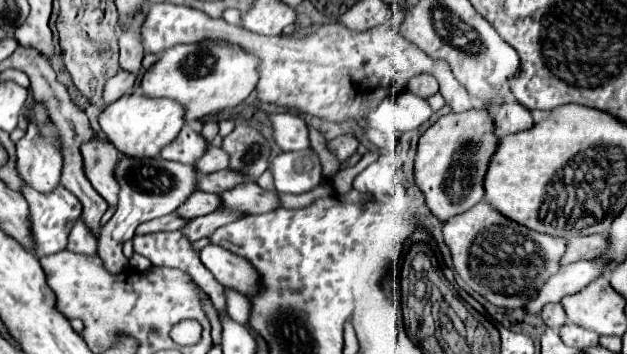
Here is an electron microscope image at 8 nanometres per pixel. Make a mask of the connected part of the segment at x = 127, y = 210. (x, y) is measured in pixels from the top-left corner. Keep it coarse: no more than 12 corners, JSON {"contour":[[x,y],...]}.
{"contour":[[122,155],[118,209],[100,233],[110,273],[128,265],[124,241],[174,213],[196,189],[192,165]]}

